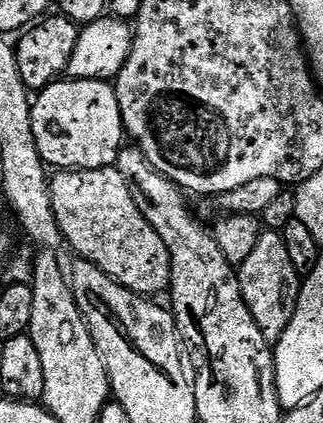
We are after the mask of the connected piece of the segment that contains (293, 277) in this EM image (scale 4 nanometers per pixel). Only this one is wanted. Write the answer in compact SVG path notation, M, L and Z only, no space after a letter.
M265 230L261 238L257 238L257 246L249 254L249 258L238 265L237 275L245 306L249 306L253 322L257 322L257 330L261 330L261 334L265 334L269 342L279 340L293 318L301 287L301 273L289 258L289 250L285 250L282 235L275 230Z

